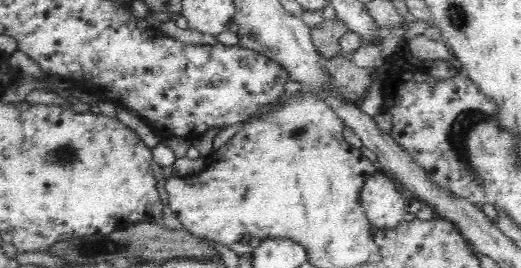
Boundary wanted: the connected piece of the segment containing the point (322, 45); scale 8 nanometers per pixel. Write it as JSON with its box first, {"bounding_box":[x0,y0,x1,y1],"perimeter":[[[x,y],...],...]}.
{"bounding_box":[311,17,348,59],"perimeter":[[[338,17],[331,20],[323,20],[320,25],[311,28],[311,36],[322,55],[323,59],[332,58],[339,55],[340,38],[348,31],[347,25]]]}

